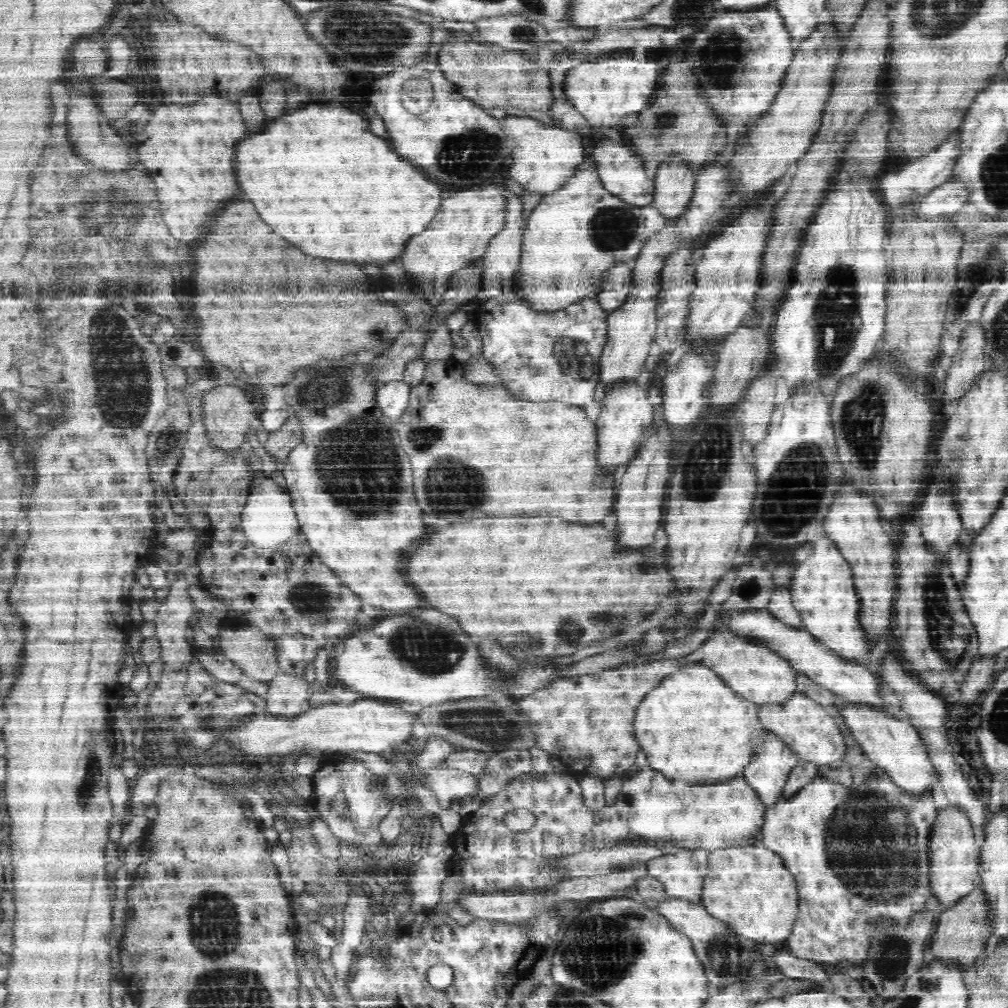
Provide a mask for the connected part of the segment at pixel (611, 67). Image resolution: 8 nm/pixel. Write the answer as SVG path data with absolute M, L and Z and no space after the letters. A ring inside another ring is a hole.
M634 56L594 58L570 70L566 78L566 96L584 114L592 126L614 126L622 116L648 108L658 88L660 66L654 60L636 60Z

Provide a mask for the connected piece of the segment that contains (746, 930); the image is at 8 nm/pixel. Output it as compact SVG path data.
M752 842L750 845L733 845L709 852L706 880L703 882L701 903L707 911L729 924L738 934L762 942L768 949L777 948L792 930L798 912L798 892L792 872L786 870L780 853L762 844Z

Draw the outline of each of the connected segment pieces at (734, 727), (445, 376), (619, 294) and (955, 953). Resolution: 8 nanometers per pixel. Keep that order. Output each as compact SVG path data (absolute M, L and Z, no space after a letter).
M694 663L666 676L656 688L652 688L652 692L648 692L640 700L633 725L636 740L645 752L649 766L654 770L662 770L666 776L680 778L692 784L712 784L716 780L740 776L744 766L750 762L754 754L752 742L756 742L760 734L758 710L758 704L742 700L716 676L716 672L700 663Z
M478 355L462 364L454 359L430 363L424 381L411 387L409 405L394 426L402 438L400 446L410 456L416 498L424 512L438 512L440 526L472 520L464 514L542 514L562 516L572 522L600 522L614 512L614 474L618 466L600 466L596 460L597 423L588 418L583 406L563 400L532 401L510 397L500 384L478 384L468 379L470 365L482 360Z
M618 260L602 272L601 289L596 299L604 310L610 312L620 304L624 304L630 288L632 288L632 268L628 266L628 261Z
M979 884L968 892L966 897L958 900L946 909L938 910L938 920L935 932L931 937L931 952L933 958L940 960L955 960L962 964L964 969L975 967L976 963L986 954L990 947L990 938L993 935L992 903L983 884Z

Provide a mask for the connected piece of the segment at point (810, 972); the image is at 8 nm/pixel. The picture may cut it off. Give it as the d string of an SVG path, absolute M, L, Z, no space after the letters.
M780 949L770 950L769 953L777 968L787 978L810 980L815 986L824 986L824 984L828 983L830 974L815 960L800 958L795 954Z

